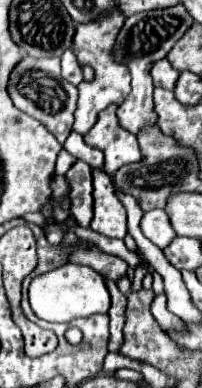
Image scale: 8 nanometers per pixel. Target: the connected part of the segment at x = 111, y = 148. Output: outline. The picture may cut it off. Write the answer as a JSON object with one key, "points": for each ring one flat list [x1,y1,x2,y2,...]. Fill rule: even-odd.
{"points":[[108,106,108,110,98,114,96,124,88,134,84,134,84,142,104,152,104,168,110,170,110,174,114,174,118,166,140,160,138,140,134,134,128,134,128,130,120,128,116,106]]}

